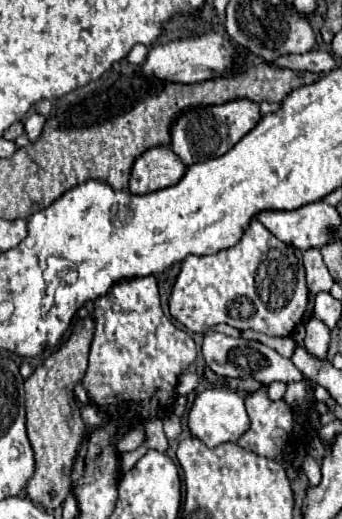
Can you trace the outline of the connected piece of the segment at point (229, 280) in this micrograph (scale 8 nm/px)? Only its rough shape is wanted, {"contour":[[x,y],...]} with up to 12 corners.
{"contour":[[261,221],[189,255],[169,311],[291,337],[309,303],[295,249]]}

